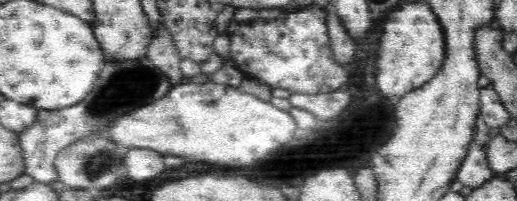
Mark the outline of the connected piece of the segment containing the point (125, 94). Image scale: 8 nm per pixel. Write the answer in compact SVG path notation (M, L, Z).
M148 57L127 62L107 61L99 80L83 101L61 109L38 109L37 121L19 133L26 166L25 174L31 175L39 183L57 181L55 159L62 149L101 131L119 116L155 103L165 97L172 87L168 77Z

